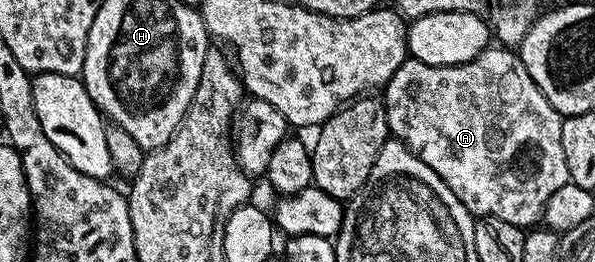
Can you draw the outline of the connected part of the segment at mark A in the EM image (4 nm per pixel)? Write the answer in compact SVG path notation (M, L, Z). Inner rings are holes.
M489 45L474 61L453 67L426 65L409 57L390 77L382 98L389 132L450 185L454 197L473 217L489 215L521 229L531 228L543 220L546 201L569 183L566 153L562 153L564 119L534 85L515 50Z

